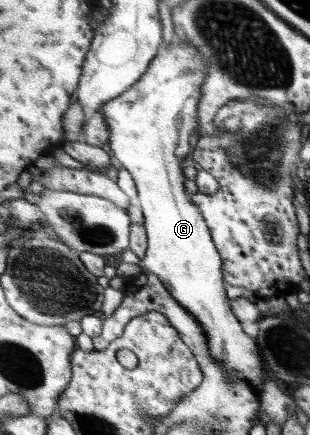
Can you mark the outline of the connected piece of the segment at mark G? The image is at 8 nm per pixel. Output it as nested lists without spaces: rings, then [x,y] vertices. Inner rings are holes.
[[[174,40],[167,48],[159,49],[157,56],[150,62],[149,68],[140,80],[126,93],[108,101],[99,112],[110,128],[109,146],[121,166],[131,173],[141,203],[147,248],[146,256],[138,265],[143,271],[148,270],[158,276],[170,294],[202,323],[209,337],[209,349],[213,357],[225,367],[226,374],[233,376],[233,379],[238,374],[256,391],[262,384],[263,372],[259,360],[261,354],[257,354],[255,342],[241,330],[237,322],[238,318],[235,318],[230,299],[226,295],[227,282],[222,270],[222,255],[215,246],[213,234],[204,215],[198,206],[195,206],[195,202],[185,196],[187,190],[183,186],[185,178],[181,167],[187,154],[194,152],[199,140],[197,110],[204,97],[203,85],[206,80],[205,70],[207,70],[201,56],[195,52],[199,52],[198,47],[191,42],[180,42],[180,40]]]

